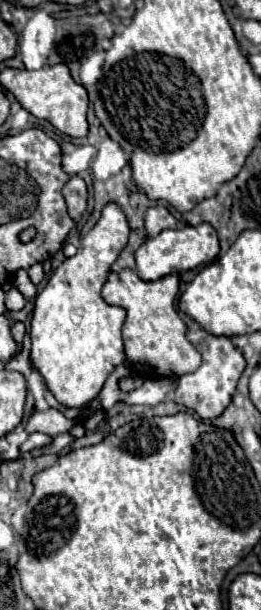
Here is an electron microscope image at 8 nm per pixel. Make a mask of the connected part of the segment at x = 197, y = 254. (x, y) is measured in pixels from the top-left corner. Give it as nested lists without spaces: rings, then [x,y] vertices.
[[[210,224],[186,226],[178,230],[162,230],[158,236],[146,238],[144,244],[136,250],[136,270],[142,280],[158,280],[168,274],[180,274],[200,264],[208,264],[218,256],[218,252],[220,252],[218,234]]]

